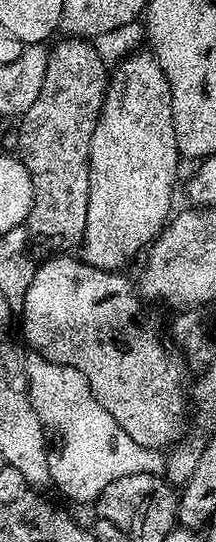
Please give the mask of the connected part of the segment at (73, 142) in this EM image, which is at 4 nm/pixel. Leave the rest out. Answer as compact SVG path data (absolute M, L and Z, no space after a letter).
M78 36L64 37L64 42L59 42L51 50L51 55L47 58L47 67L43 70L43 78L39 82L39 95L33 100L33 104L21 115L23 122L19 126L19 150L18 157L22 158L25 168L31 177L31 186L35 190L35 200L26 211L26 229L32 239L40 238L43 242L52 242L55 246L60 246L60 251L67 252L71 245L82 243L83 233L85 232L85 220L87 219L87 205L89 204L89 176L91 175L91 141L95 125L99 123L99 110L103 106L103 98L107 95L107 83L109 81L109 66L103 63L103 58L94 50L92 43L86 38Z

